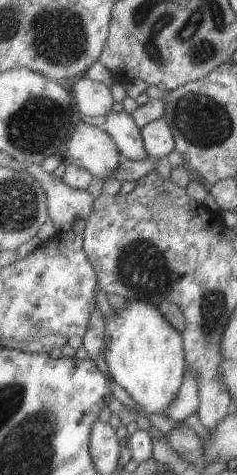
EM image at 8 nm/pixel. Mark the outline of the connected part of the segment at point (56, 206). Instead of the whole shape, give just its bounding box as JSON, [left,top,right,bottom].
[22,165,93,233]

